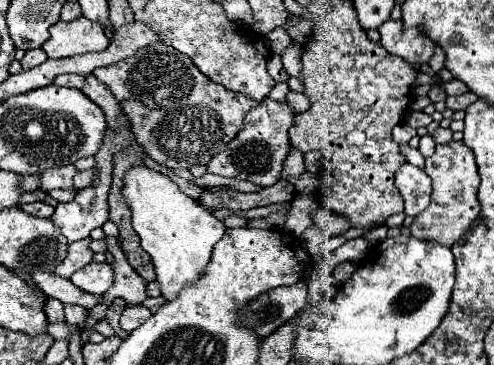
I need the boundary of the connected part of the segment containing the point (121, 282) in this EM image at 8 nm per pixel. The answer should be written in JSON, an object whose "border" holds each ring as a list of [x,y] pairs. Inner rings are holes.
{"border":[[[115,237],[107,239],[107,249],[115,257],[113,263],[109,263],[111,269],[113,269],[113,273],[115,273],[115,281],[109,287],[109,291],[105,293],[105,301],[101,305],[97,305],[93,311],[89,311],[89,317],[95,317],[95,319],[103,319],[105,317],[105,309],[107,309],[107,305],[115,297],[123,297],[131,305],[139,305],[143,299],[147,299],[147,295],[145,295],[145,281],[129,265],[129,261],[123,255],[121,247],[117,245]]]}

